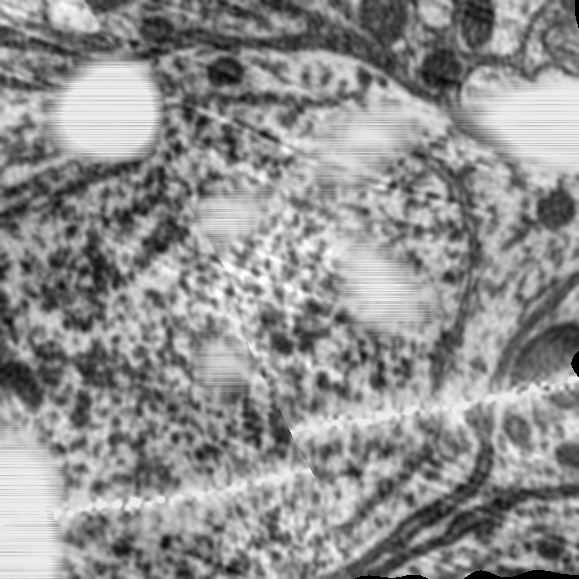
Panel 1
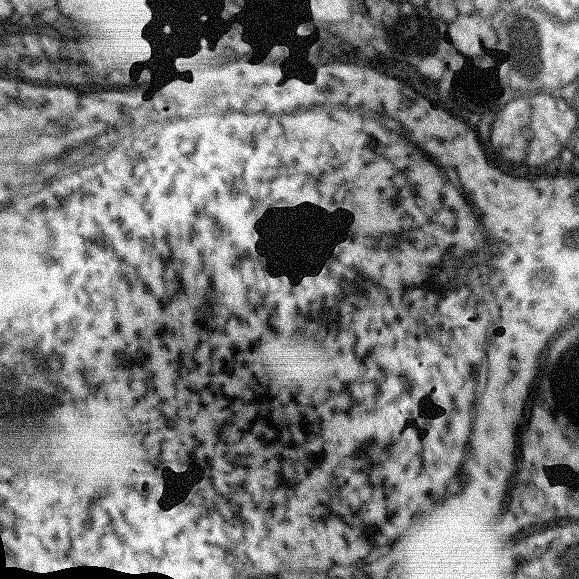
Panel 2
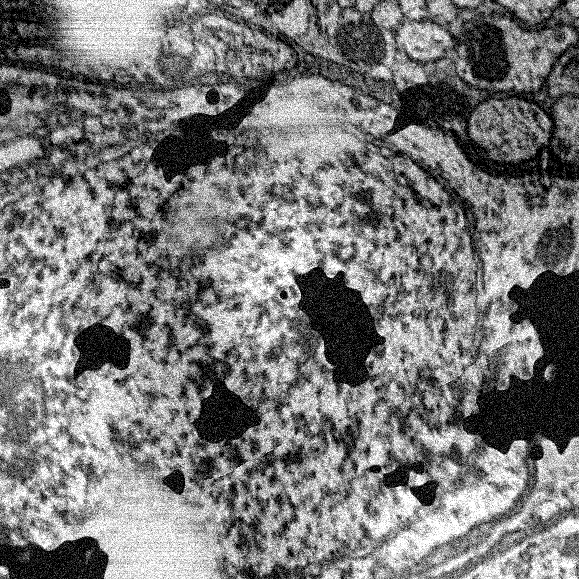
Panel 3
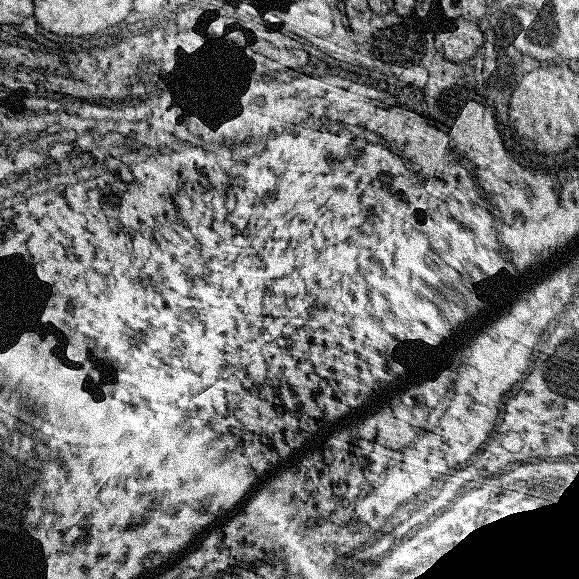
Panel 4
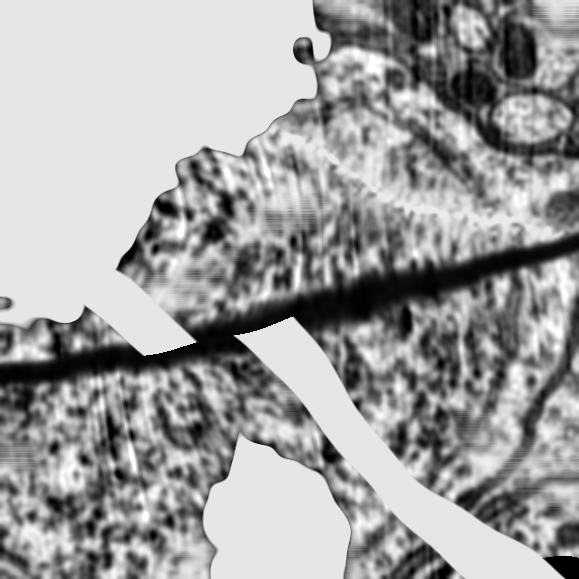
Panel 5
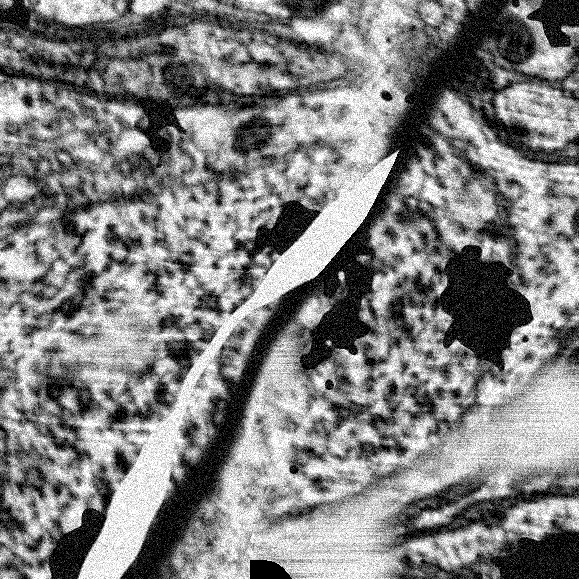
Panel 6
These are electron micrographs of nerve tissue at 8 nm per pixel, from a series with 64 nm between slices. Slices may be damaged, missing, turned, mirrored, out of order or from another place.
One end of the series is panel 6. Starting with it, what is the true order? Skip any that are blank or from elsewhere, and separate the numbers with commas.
6, 1, 5, 3, 4, 2

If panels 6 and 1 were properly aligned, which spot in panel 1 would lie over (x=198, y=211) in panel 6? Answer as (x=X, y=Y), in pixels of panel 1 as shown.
(x=167, y=130)

